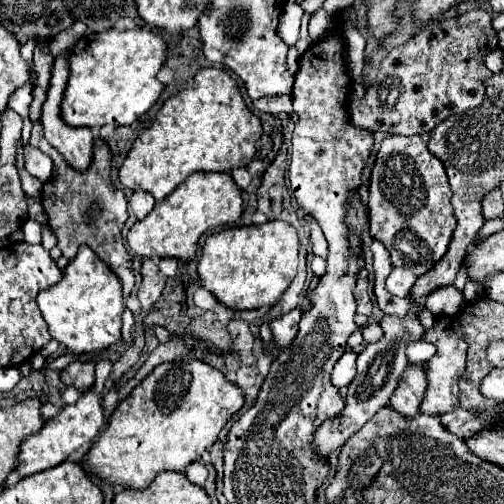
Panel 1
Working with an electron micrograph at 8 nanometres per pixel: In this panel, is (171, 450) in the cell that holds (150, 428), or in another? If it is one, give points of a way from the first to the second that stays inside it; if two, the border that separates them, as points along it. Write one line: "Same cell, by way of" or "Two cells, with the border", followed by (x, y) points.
Same cell, by way of (158, 445)

